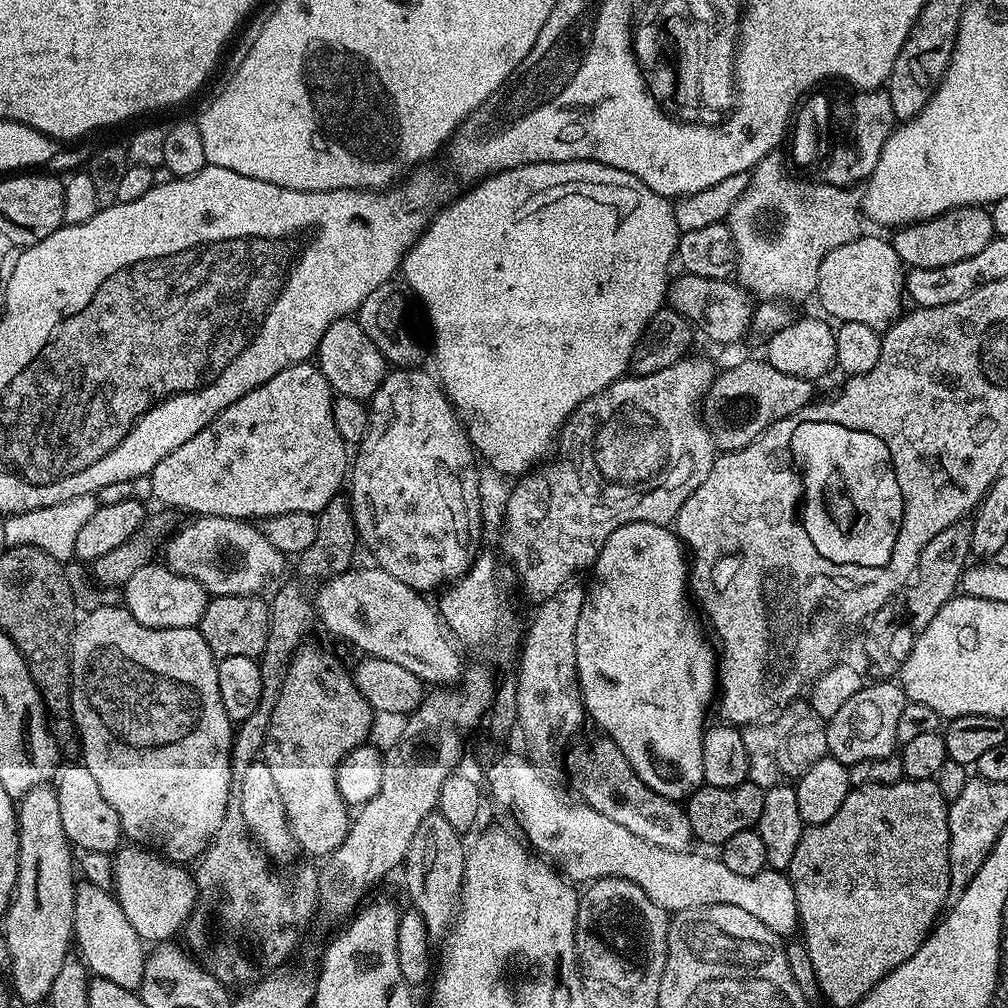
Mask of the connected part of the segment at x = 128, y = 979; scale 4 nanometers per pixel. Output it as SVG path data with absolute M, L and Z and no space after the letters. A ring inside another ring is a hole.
M77 883L74 898L74 948L87 965L89 973L101 980L114 982L129 990L139 989L144 977L146 944L130 926L130 918L122 914L115 895L107 888Z

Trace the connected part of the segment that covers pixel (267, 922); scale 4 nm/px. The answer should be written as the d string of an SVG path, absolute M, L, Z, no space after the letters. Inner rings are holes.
M229 803L222 826L218 826L207 850L195 861L196 908L188 915L182 929L182 937L184 936L185 940L183 943L187 951L225 986L248 983L251 985L265 974L283 969L287 965L284 963L295 954L296 947L303 942L312 919L317 919L320 903L319 871L308 864L300 864L292 873L279 872L278 869L272 868L272 864L270 857L256 845L252 835L248 833L239 803Z

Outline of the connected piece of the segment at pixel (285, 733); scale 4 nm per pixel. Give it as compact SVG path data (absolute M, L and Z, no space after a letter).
M312 642L297 650L284 675L280 697L276 700L274 714L270 718L268 733L264 739L262 759L270 766L272 777L282 794L286 806L286 818L294 834L299 851L326 858L346 838L350 827L350 808L336 789L336 768L359 744L365 743L372 732L372 707L362 698L358 686L352 680L351 671L332 652L319 648Z

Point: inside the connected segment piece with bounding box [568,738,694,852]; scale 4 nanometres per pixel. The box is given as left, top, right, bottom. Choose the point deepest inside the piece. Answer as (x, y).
(604, 780)

